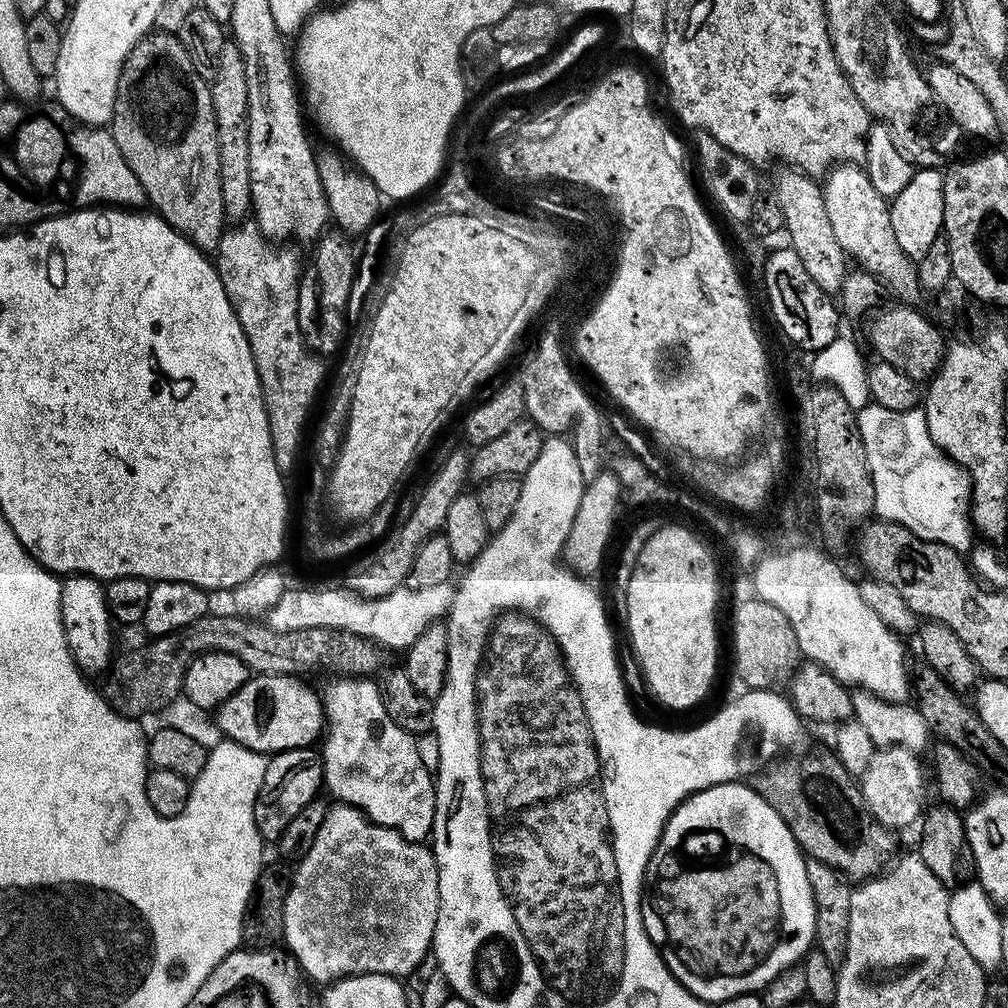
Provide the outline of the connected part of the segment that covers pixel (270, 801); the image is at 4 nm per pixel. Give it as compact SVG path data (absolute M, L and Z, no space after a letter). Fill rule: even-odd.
M315 747L291 748L277 752L269 759L266 774L262 778L260 793L254 806L254 822L261 838L272 842L288 828L288 823L311 802L324 782L324 761ZM316 751L316 752L315 752Z

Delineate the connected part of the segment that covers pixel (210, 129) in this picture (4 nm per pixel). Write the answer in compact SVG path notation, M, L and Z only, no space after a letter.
M153 30L137 42L134 50L130 50L130 54L122 66L118 94L116 95L110 121L110 131L114 142L118 142L118 150L122 150L122 158L126 158L130 170L134 170L134 174L138 174L138 182L142 182L142 190L147 203L149 205L152 203L156 207L153 209L161 218L173 230L181 232L201 252L205 254L215 253L216 247L220 245L220 239L222 239L226 231L226 217L222 206L222 182L218 174L218 126L214 122L214 102L212 101L212 90L209 81L203 80L198 74L198 70L194 70L194 62L190 58L190 54L186 54L186 50L180 44L179 35Z

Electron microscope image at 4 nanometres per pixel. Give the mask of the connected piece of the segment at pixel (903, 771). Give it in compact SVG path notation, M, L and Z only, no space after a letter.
M902 746L877 749L860 778L861 792L868 812L889 830L913 826L919 821L926 803L926 782L919 755Z

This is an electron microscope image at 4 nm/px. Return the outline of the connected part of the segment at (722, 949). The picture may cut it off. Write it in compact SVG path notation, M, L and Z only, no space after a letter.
M729 782L716 784L701 792L693 792L687 800L682 801L672 812L672 816L664 824L660 840L656 844L652 856L648 860L648 868L644 872L644 886L640 913L644 919L644 928L653 944L660 949L666 966L674 974L674 978L681 986L688 988L709 1005L719 1005L722 1000L729 1000L735 996L746 996L759 993L778 974L782 974L788 968L797 967L800 959L808 952L808 947L813 947L816 938L816 903L814 894L810 890L810 878L806 878L806 857L801 851L800 844L790 834L786 822L756 793L755 787L748 788L741 782Z

